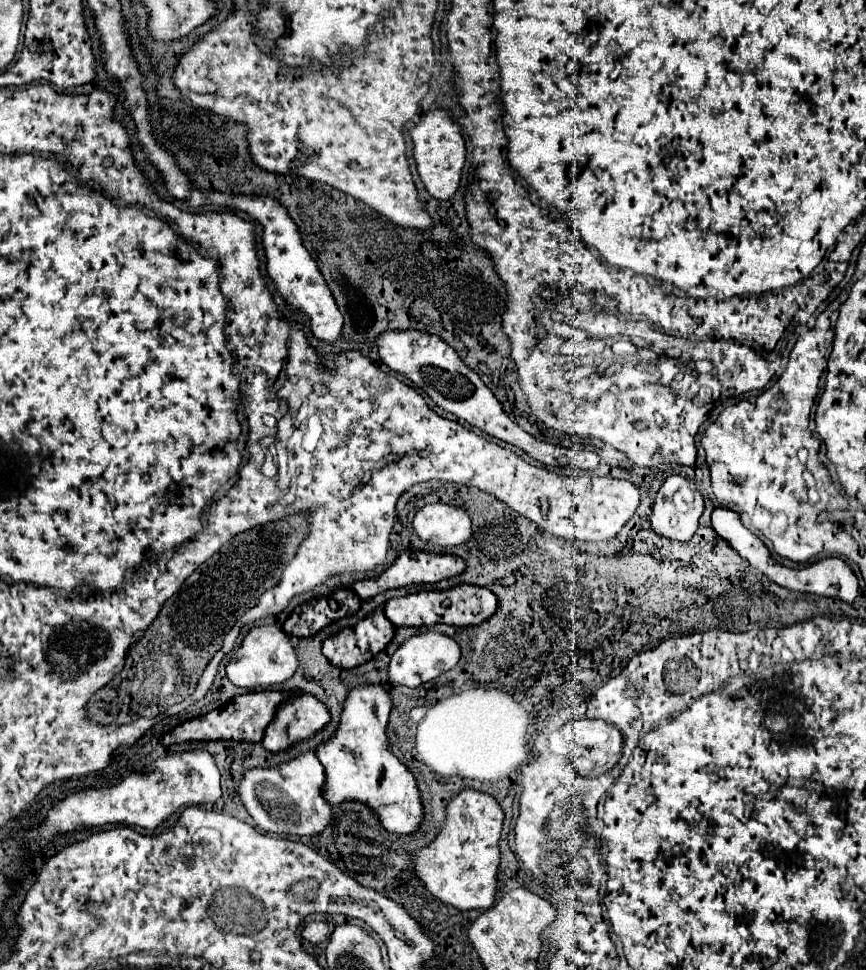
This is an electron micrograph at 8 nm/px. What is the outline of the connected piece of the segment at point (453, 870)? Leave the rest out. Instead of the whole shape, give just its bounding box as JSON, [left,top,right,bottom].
[357,788,503,910]

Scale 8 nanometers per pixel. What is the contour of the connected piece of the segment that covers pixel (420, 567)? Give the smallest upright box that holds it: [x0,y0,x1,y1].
[353,550,467,602]

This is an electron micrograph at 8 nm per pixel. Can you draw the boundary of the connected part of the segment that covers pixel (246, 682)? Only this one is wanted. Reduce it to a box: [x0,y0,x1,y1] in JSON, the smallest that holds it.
[225,626,299,688]

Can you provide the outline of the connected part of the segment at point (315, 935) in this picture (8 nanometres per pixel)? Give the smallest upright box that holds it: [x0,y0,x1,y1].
[301,922,329,944]

